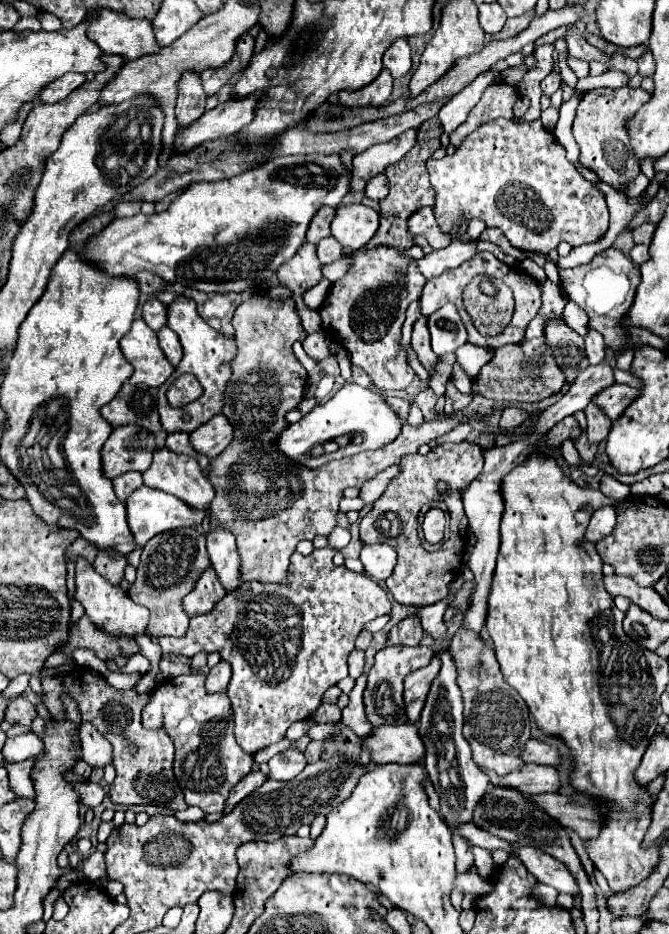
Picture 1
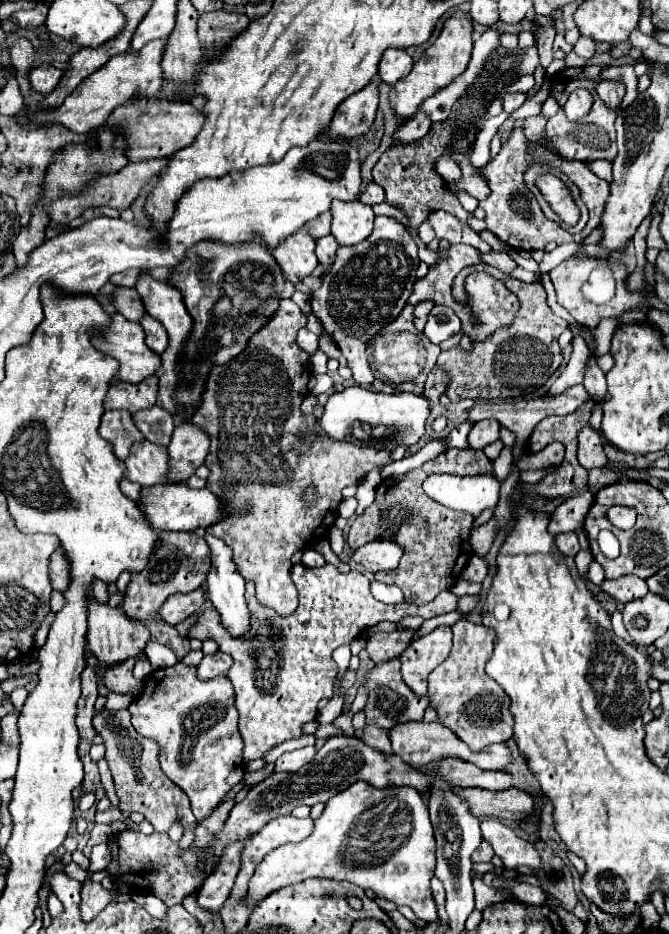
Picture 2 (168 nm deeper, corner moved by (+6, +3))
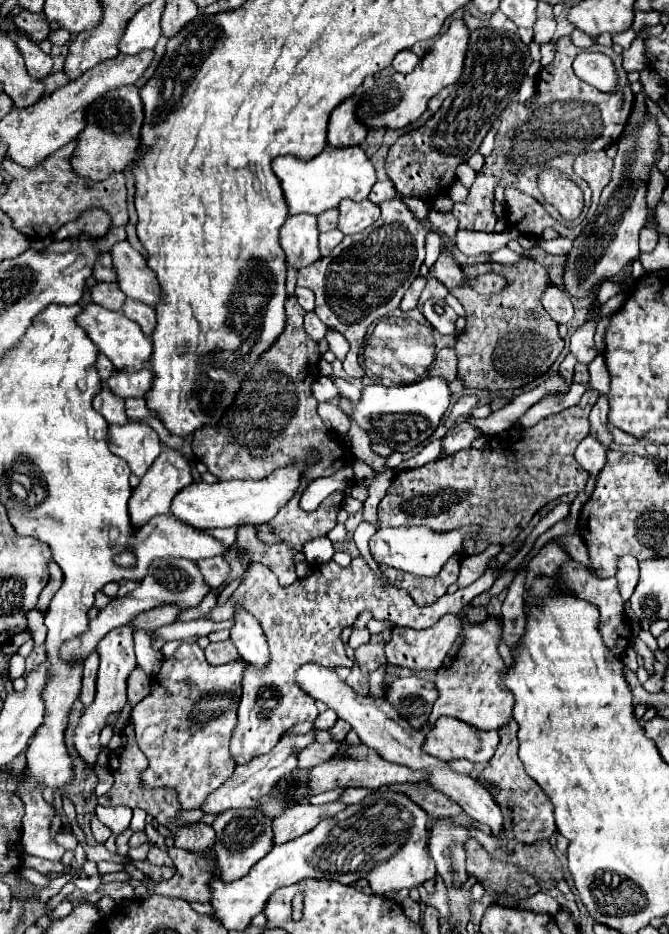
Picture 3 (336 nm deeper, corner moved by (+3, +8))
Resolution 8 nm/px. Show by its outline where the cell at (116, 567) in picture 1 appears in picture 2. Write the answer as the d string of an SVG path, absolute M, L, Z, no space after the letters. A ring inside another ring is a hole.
M93 580L93 594L95 594L95 598L97 600L101 600L101 602L105 602L105 600L109 600L109 582L103 582L103 580Z

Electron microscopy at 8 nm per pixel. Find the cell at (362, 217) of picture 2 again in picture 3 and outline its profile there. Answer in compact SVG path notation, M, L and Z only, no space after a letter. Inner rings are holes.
M344 199L338 209L340 209L338 229L344 235L354 235L354 233L364 231L380 217L380 207L368 199L360 201L360 203L356 203L352 199Z

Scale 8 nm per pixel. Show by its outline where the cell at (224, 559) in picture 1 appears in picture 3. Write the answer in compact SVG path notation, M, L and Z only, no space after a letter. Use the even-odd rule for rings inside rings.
M236 611L234 627L230 629L230 639L236 645L240 657L252 663L256 669L262 669L270 663L268 643L260 623L246 611Z

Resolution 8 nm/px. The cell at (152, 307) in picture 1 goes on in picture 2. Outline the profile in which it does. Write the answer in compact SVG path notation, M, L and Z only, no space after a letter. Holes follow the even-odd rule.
M119 288L115 292L115 308L133 322L139 322L147 312L145 312L145 304L139 296L139 292L135 288Z

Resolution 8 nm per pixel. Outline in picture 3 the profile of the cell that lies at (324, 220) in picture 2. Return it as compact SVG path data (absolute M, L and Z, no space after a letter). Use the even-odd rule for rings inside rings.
M328 209L318 215L318 231L320 233L336 229L336 223L338 223L338 209Z

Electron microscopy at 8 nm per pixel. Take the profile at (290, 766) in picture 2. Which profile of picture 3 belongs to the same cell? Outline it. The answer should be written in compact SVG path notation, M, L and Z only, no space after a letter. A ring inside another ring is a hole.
M312 743L300 753L298 767L316 767L328 759L334 759L338 753L338 743Z

